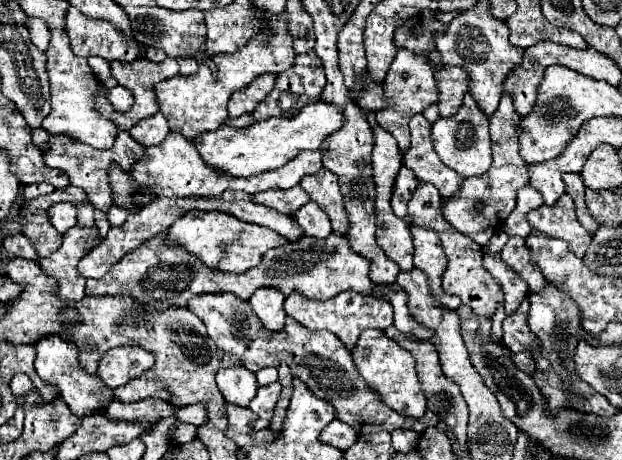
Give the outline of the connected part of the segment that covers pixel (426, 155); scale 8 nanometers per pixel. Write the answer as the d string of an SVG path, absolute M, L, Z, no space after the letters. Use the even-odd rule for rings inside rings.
M422 114L412 116L410 120L412 146L404 154L404 164L414 172L418 182L434 184L442 198L454 198L462 186L464 176L442 164L442 160L434 152L430 128L432 128L430 122Z

